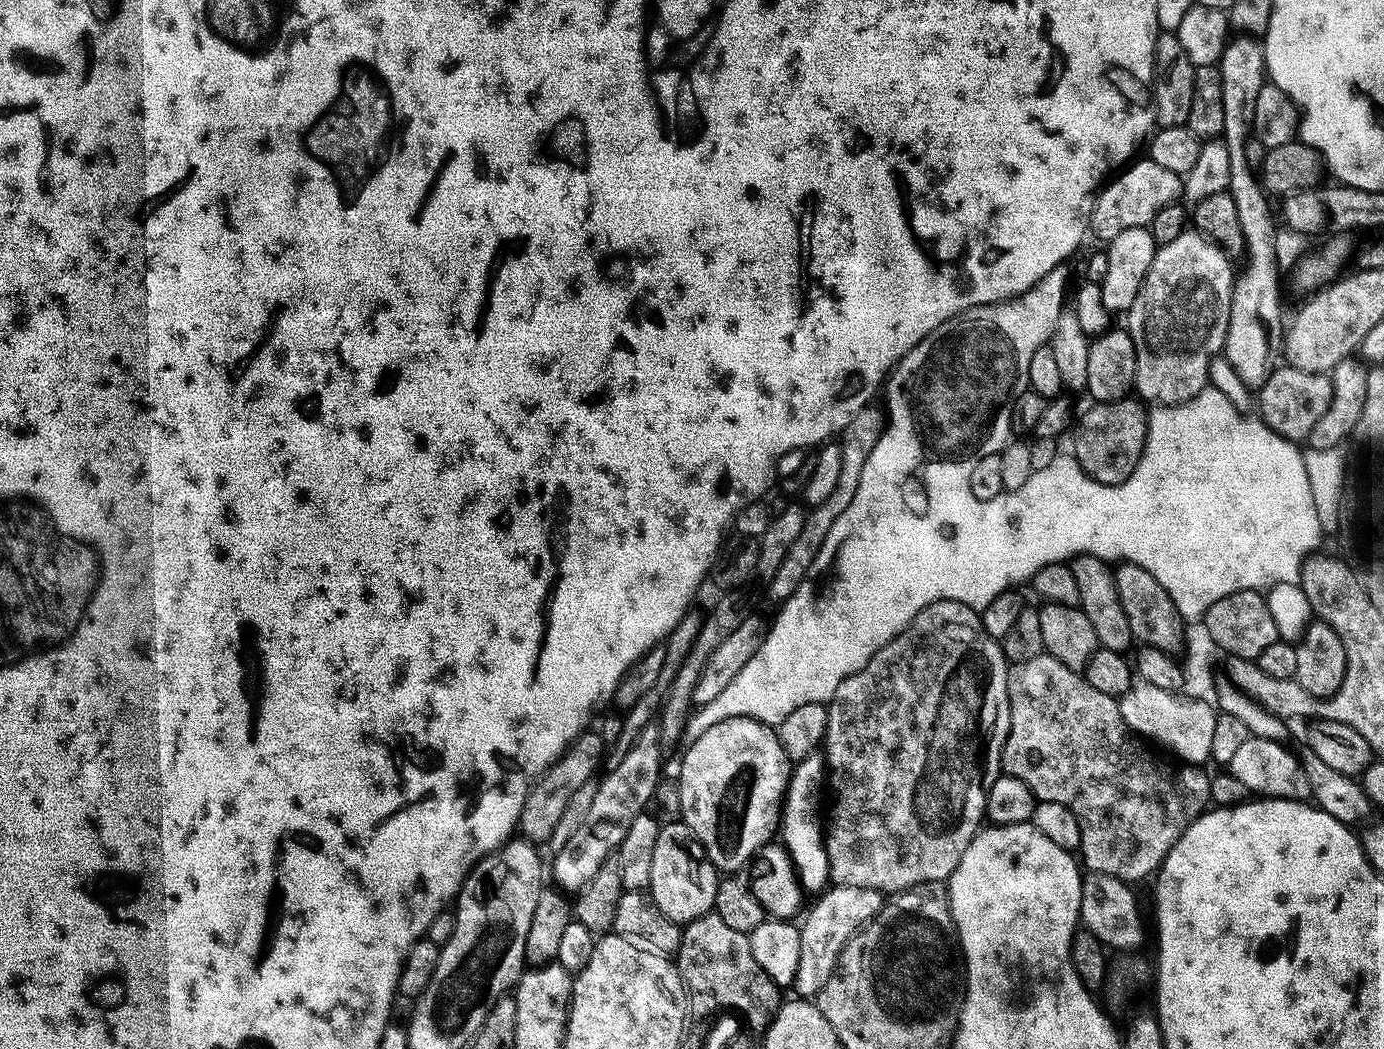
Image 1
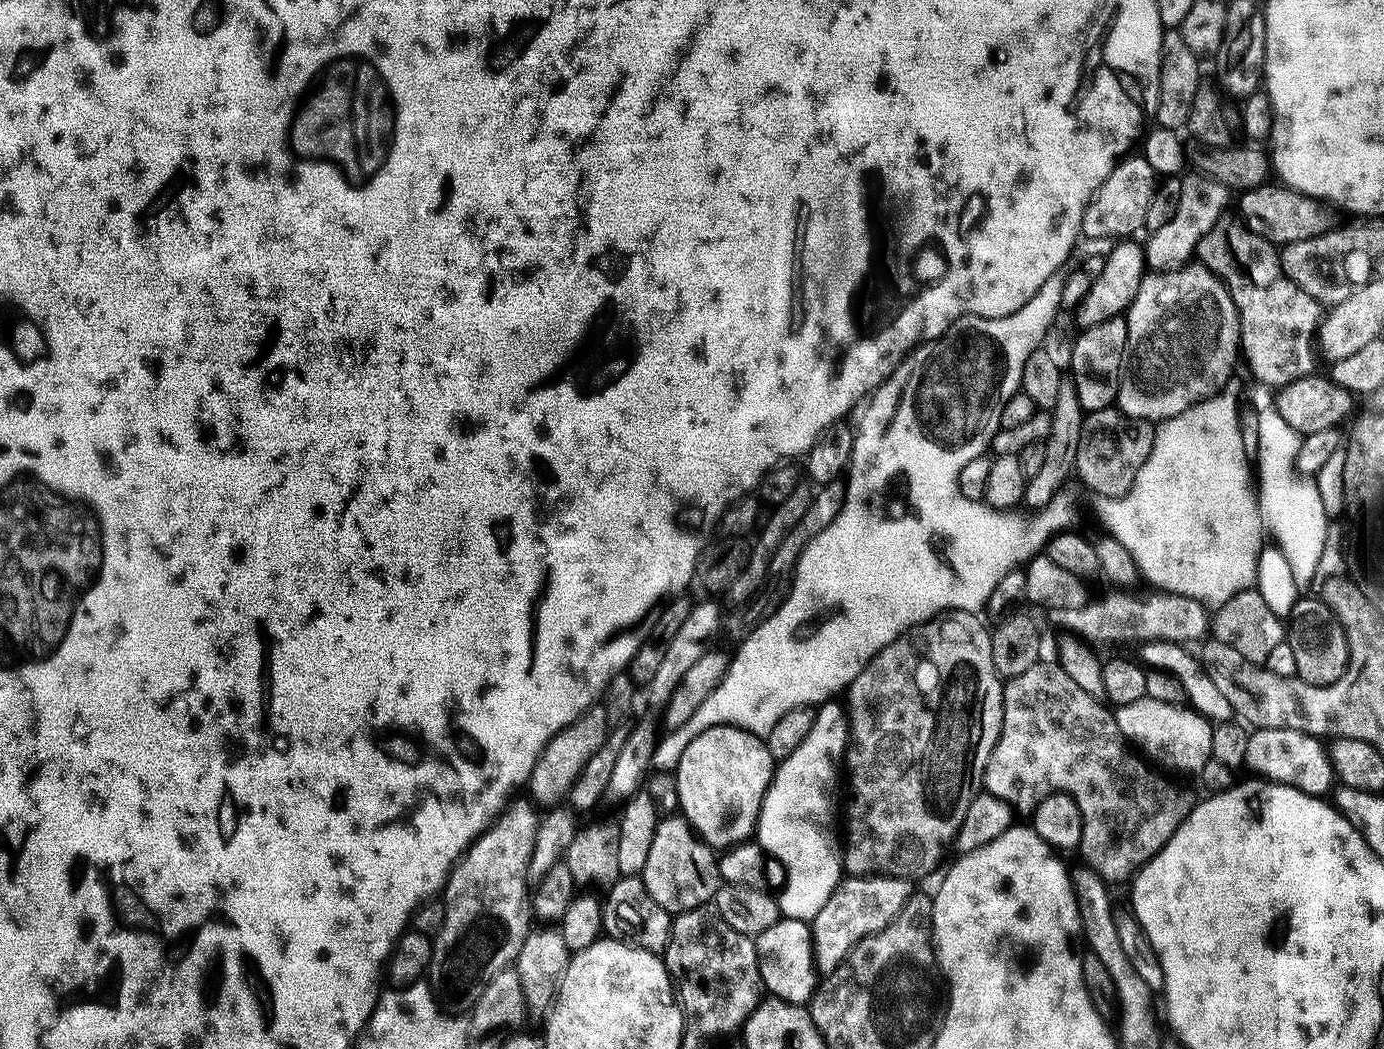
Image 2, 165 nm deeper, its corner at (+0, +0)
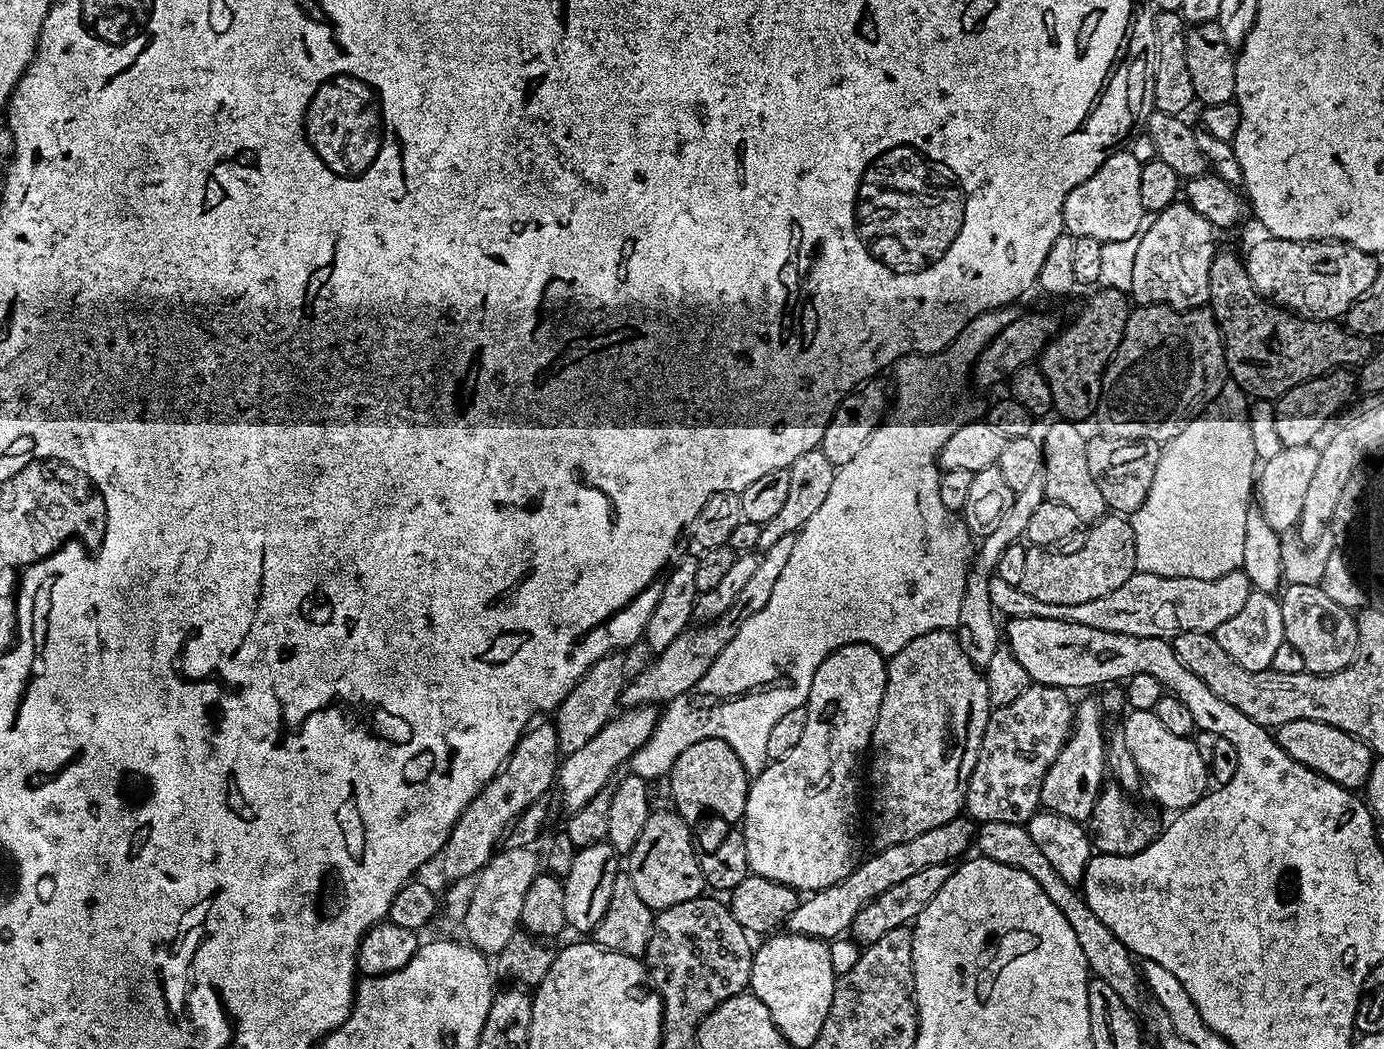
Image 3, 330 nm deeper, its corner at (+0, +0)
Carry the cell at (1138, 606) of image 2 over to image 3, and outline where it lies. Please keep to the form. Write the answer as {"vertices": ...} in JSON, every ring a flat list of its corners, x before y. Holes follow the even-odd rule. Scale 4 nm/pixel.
{"vertices":[[1243,570,1219,576,1213,580,1206,578,1182,578,1181,576,1159,576,1149,572,1136,571,1118,590,1102,594,1090,602,1078,602,1078,606,1058,606,1054,602,1038,602,1031,594,1026,594,1019,584,1002,582,993,575,990,580,990,602,1001,617,1008,620,1022,618,1046,618,1049,622,1061,624,1081,624,1094,626,1096,632,1126,634,1138,640,1162,640,1174,638,1187,632,1215,633,1222,622,1234,618,1246,603,1246,598,1254,591]]}

